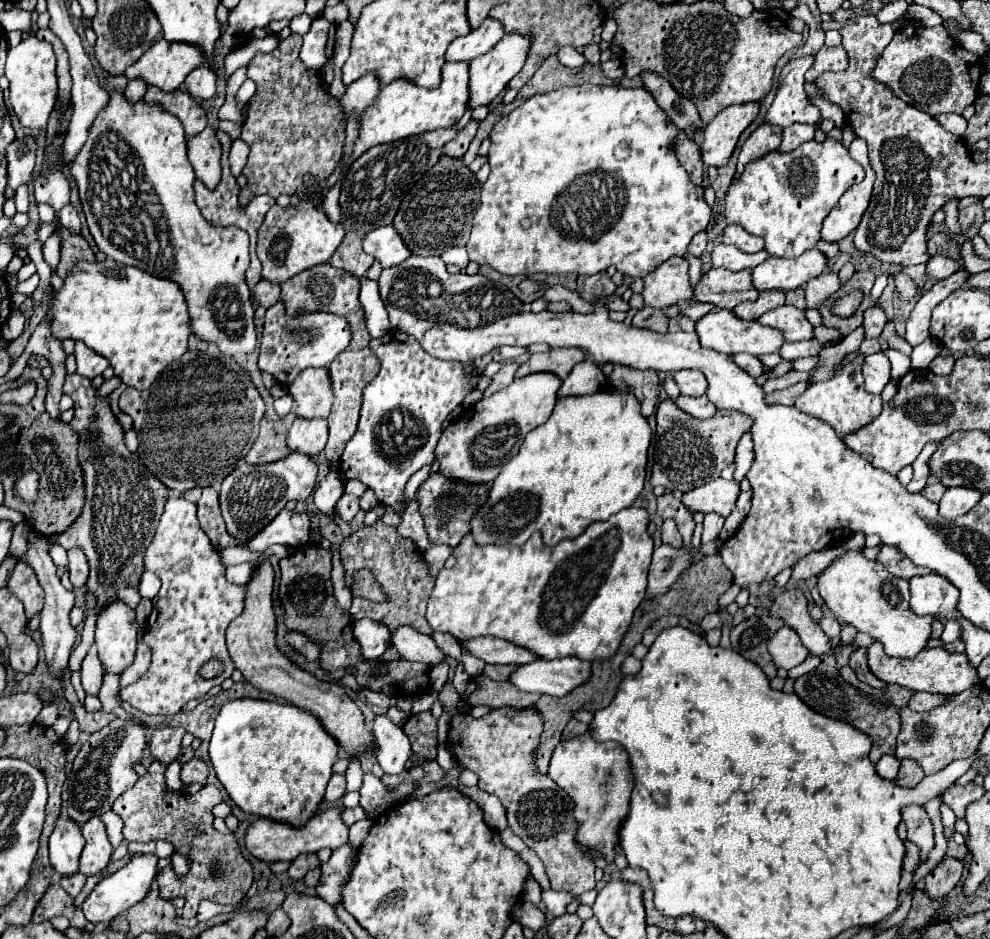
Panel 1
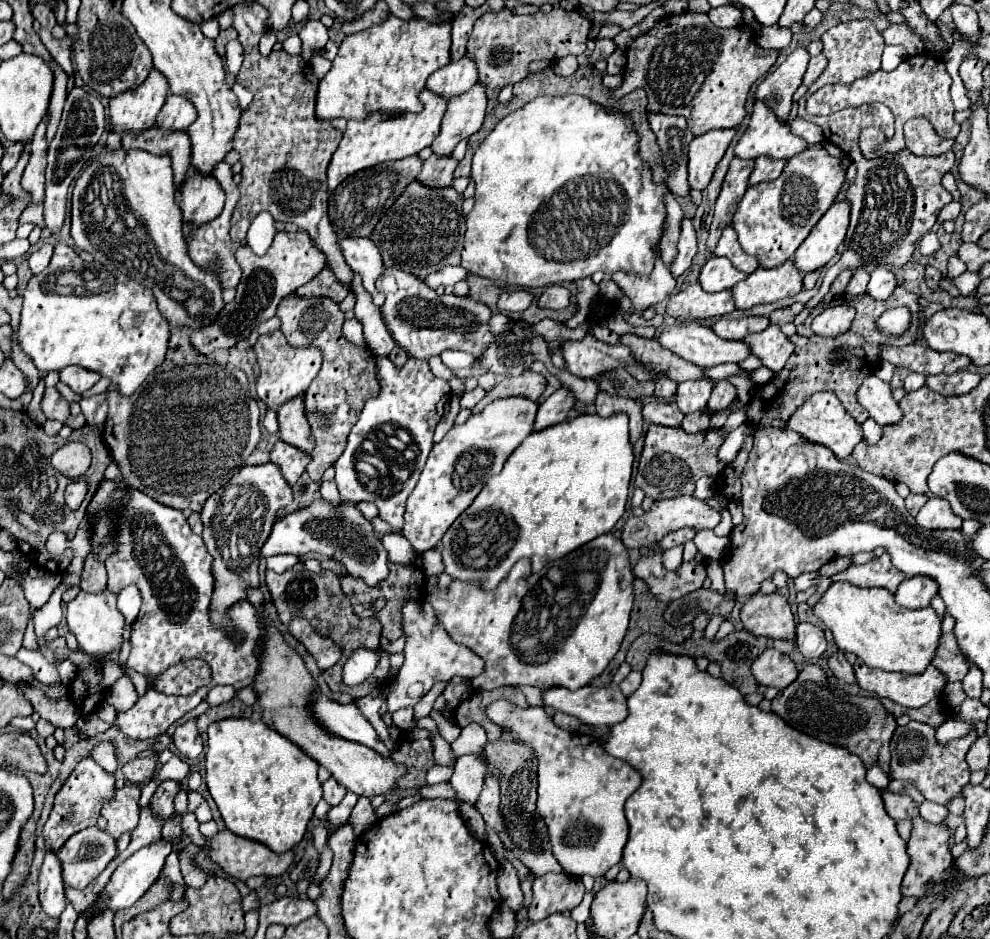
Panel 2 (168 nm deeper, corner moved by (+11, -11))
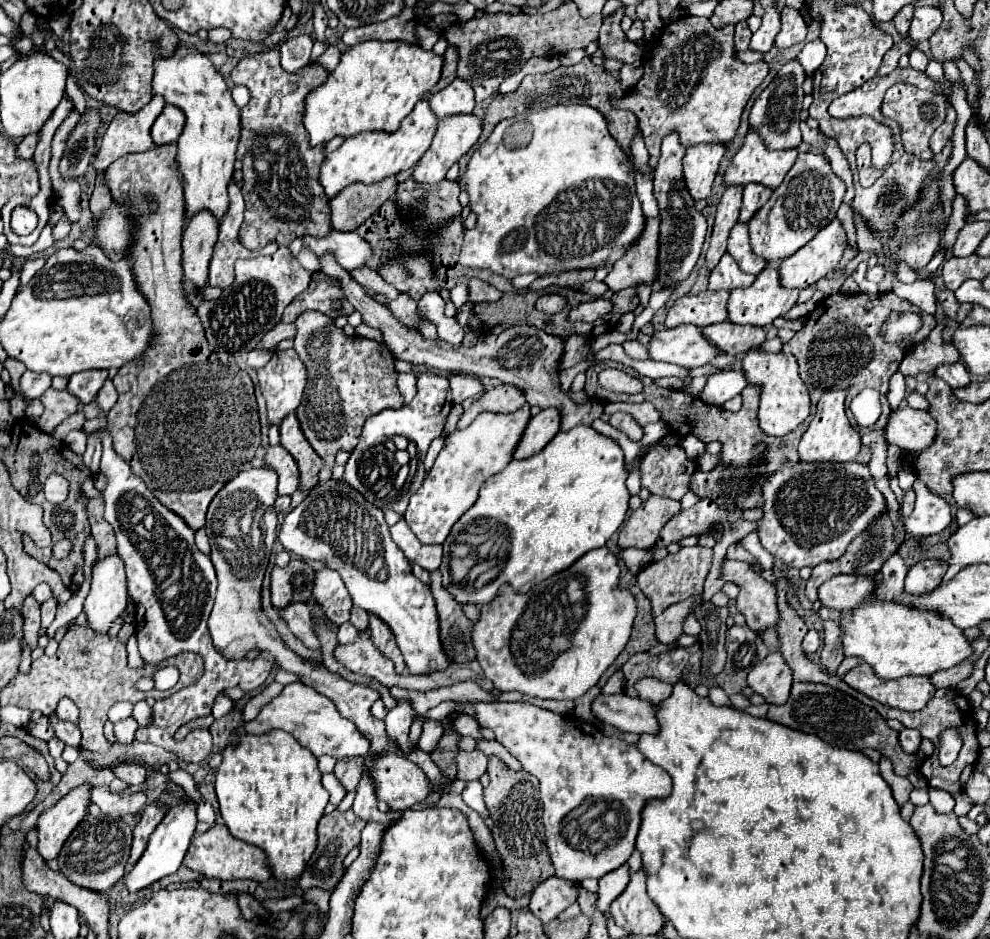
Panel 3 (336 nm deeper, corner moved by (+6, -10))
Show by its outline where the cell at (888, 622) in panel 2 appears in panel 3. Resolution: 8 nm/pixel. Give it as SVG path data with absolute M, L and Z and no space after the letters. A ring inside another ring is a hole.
M889 600L863 602L853 612L843 616L841 624L845 630L845 654L857 656L867 662L881 680L895 680L901 676L933 676L939 670L947 670L961 664L973 654L973 648L965 634L953 622L949 622L949 618L941 618L923 610L913 610Z

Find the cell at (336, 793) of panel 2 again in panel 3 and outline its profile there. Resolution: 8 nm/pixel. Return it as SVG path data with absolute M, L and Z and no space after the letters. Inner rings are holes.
M345 758L345 760L339 760L335 764L335 774L341 780L341 784L345 786L345 790L355 790L357 788L359 778L363 774L361 764L363 764L363 758Z

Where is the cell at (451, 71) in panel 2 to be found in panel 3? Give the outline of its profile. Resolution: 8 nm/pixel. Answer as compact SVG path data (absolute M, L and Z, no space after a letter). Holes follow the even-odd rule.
M455 78L447 88L437 92L429 100L429 108L433 110L437 120L457 114L471 114L475 108L473 88L469 86L469 82L461 82L461 78Z

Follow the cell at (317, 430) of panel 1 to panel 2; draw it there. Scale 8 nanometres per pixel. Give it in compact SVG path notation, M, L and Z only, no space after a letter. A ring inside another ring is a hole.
M278 441L270 453L270 461L280 465L282 469L282 475L288 479L290 485L294 485L300 475L306 471L308 463L310 463L310 455L300 449L296 449L294 445L288 445L284 441Z

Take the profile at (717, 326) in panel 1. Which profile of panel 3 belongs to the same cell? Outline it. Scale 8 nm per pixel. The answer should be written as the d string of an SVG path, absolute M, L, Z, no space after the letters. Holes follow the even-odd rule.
M695 326L663 328L651 336L649 358L657 362L669 362L683 368L695 368L707 364L717 356L709 342L701 338L701 330Z

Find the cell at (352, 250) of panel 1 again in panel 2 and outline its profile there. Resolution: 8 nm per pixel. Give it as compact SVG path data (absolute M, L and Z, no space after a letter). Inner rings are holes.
M324 267L312 281L308 281L308 283L306 283L304 287L300 287L296 293L302 295L302 297L328 295L328 297L332 297L332 299L336 299L336 301L342 301L342 299L346 297L346 293L348 293L348 287L342 285L342 283L334 277L332 269Z

